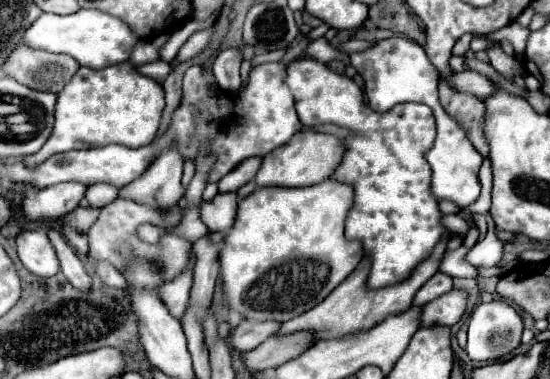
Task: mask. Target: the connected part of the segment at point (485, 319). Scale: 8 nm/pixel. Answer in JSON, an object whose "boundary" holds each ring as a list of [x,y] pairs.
{"boundary":[[[493,300],[491,304],[481,304],[473,310],[469,318],[469,338],[465,352],[471,360],[497,360],[509,352],[513,352],[521,344],[521,332],[523,332],[523,320],[519,312],[503,302],[503,300]]]}

